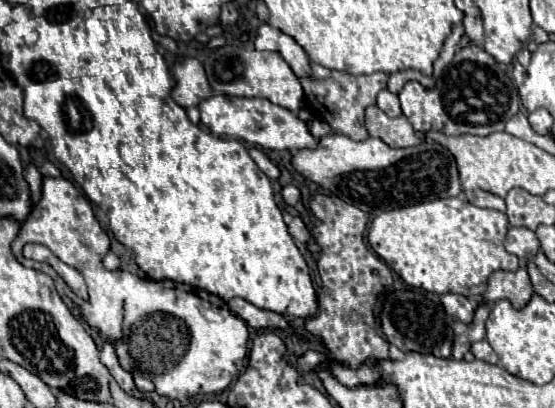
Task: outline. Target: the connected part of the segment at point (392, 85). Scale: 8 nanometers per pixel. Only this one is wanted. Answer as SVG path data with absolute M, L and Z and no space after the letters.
M403 70L403 72L395 72L395 74L389 76L387 90L393 92L393 94L399 94L399 90L401 90L401 88L405 86L405 82L409 82L409 80L417 80L417 82L421 82L421 84L425 84L425 86L433 84L433 78L427 78L427 76L419 74L417 70Z

